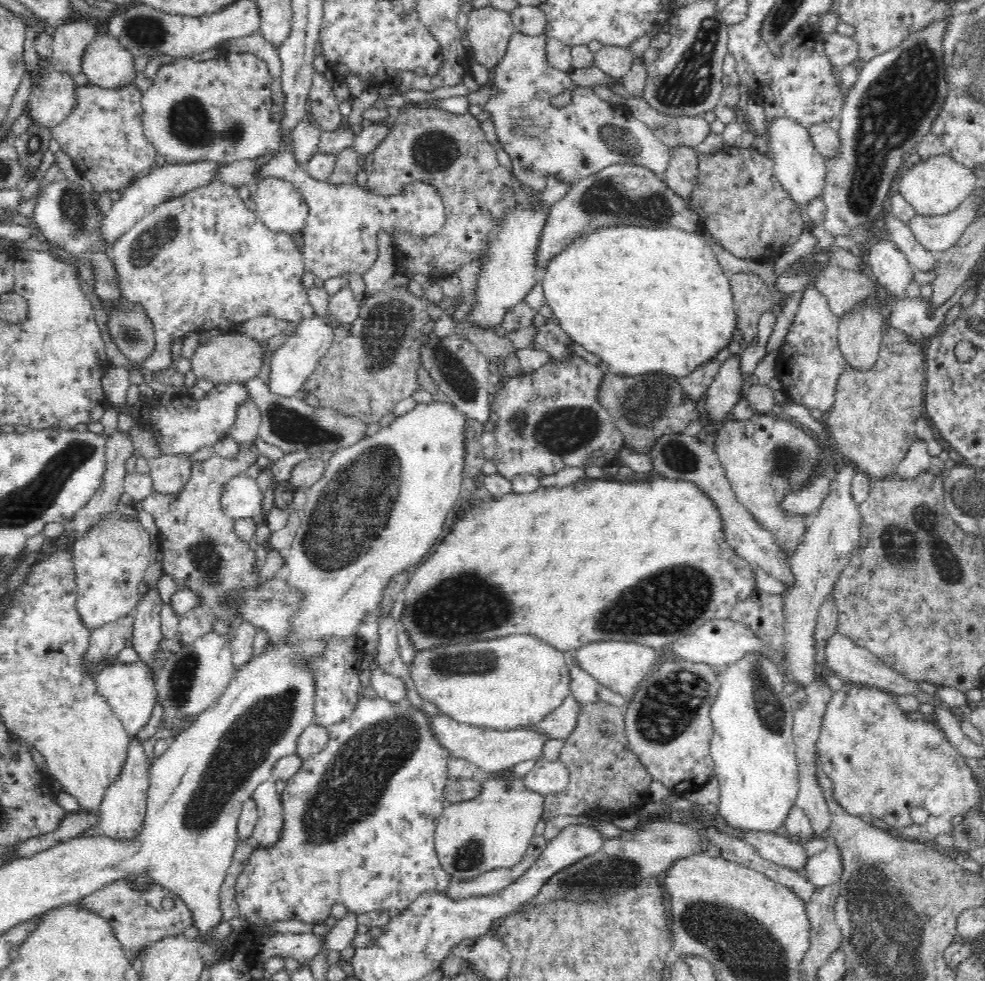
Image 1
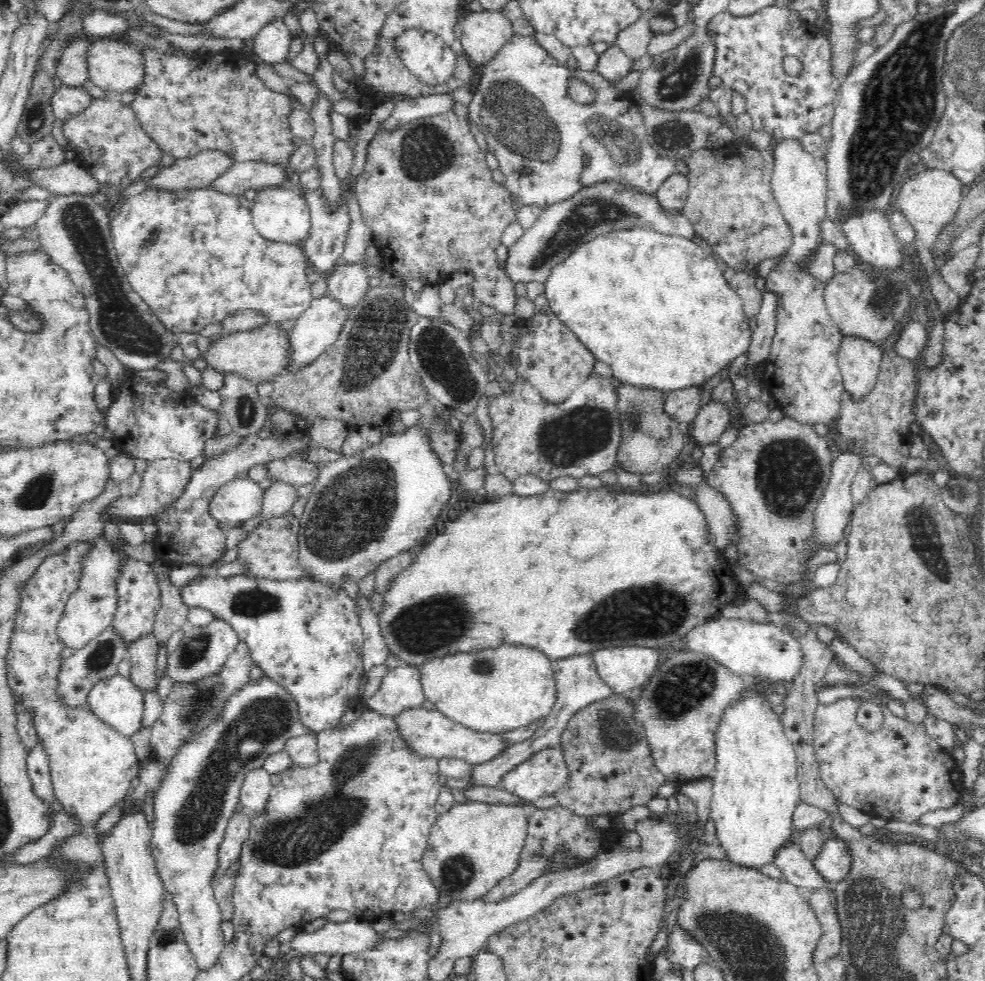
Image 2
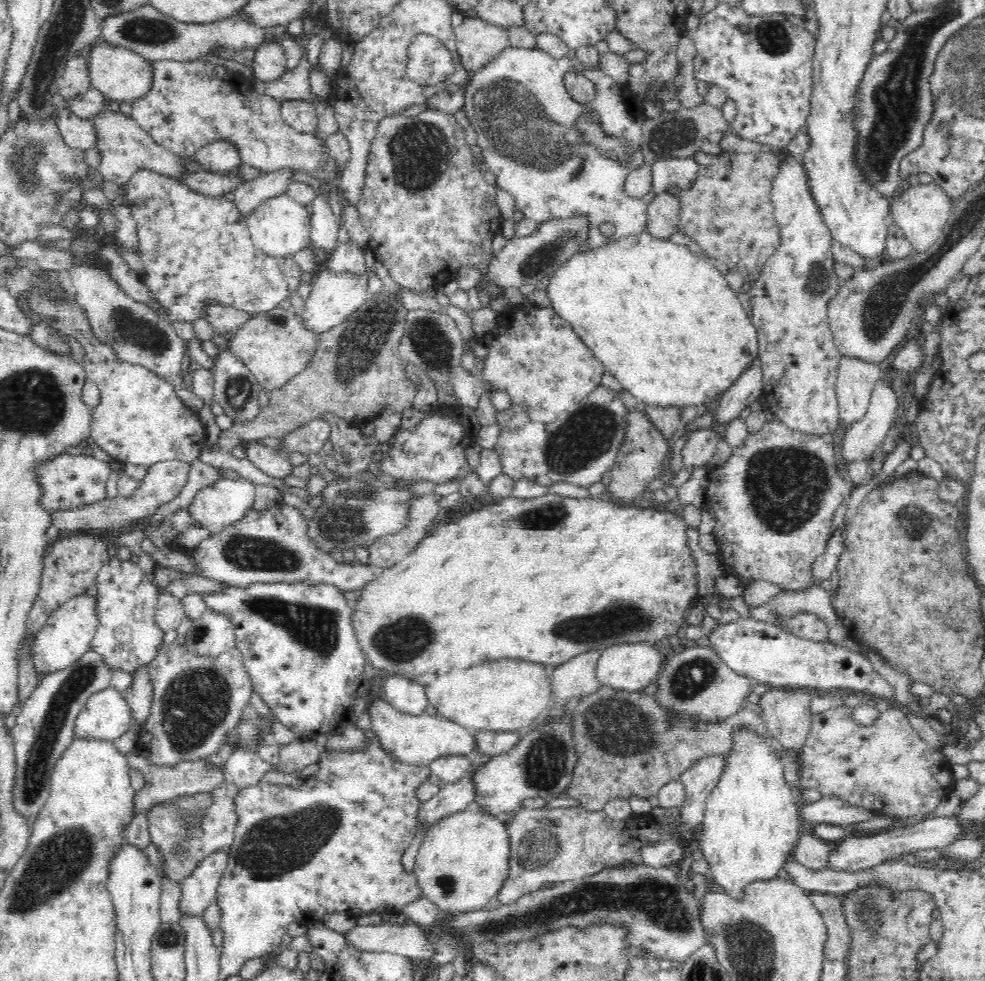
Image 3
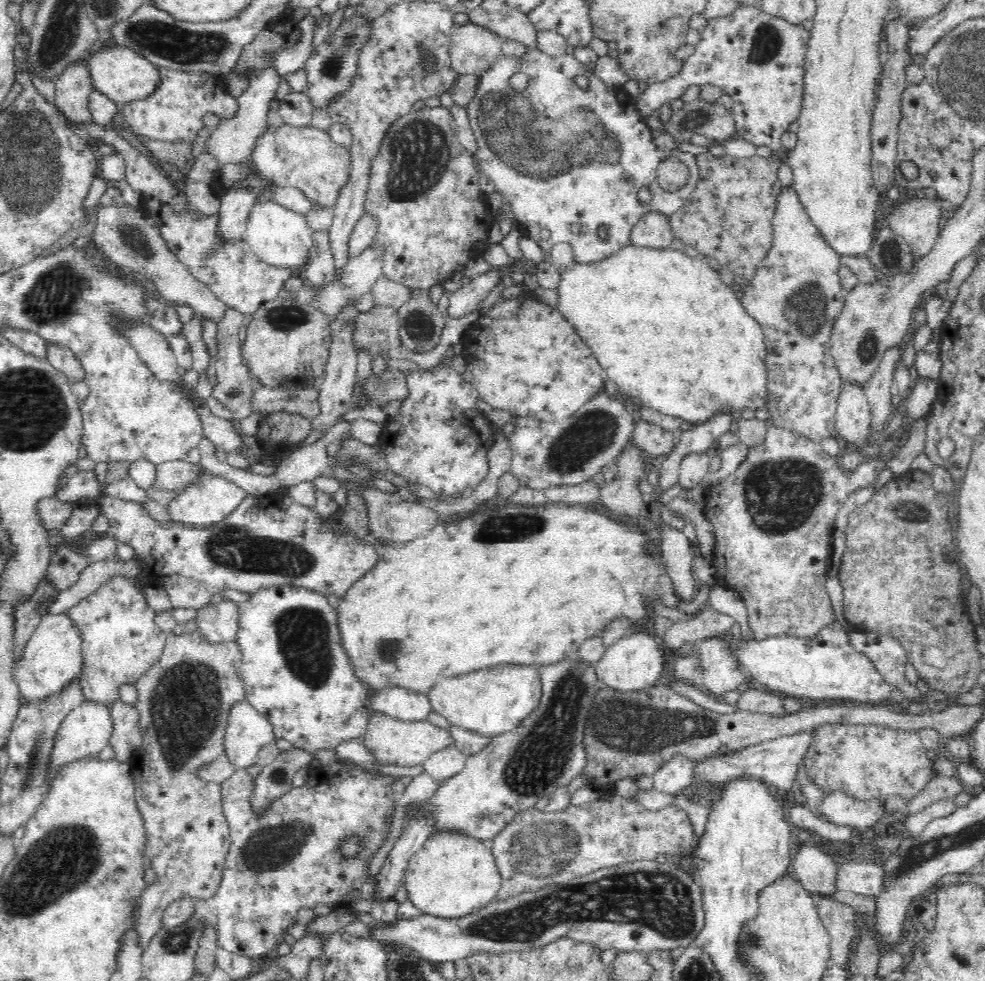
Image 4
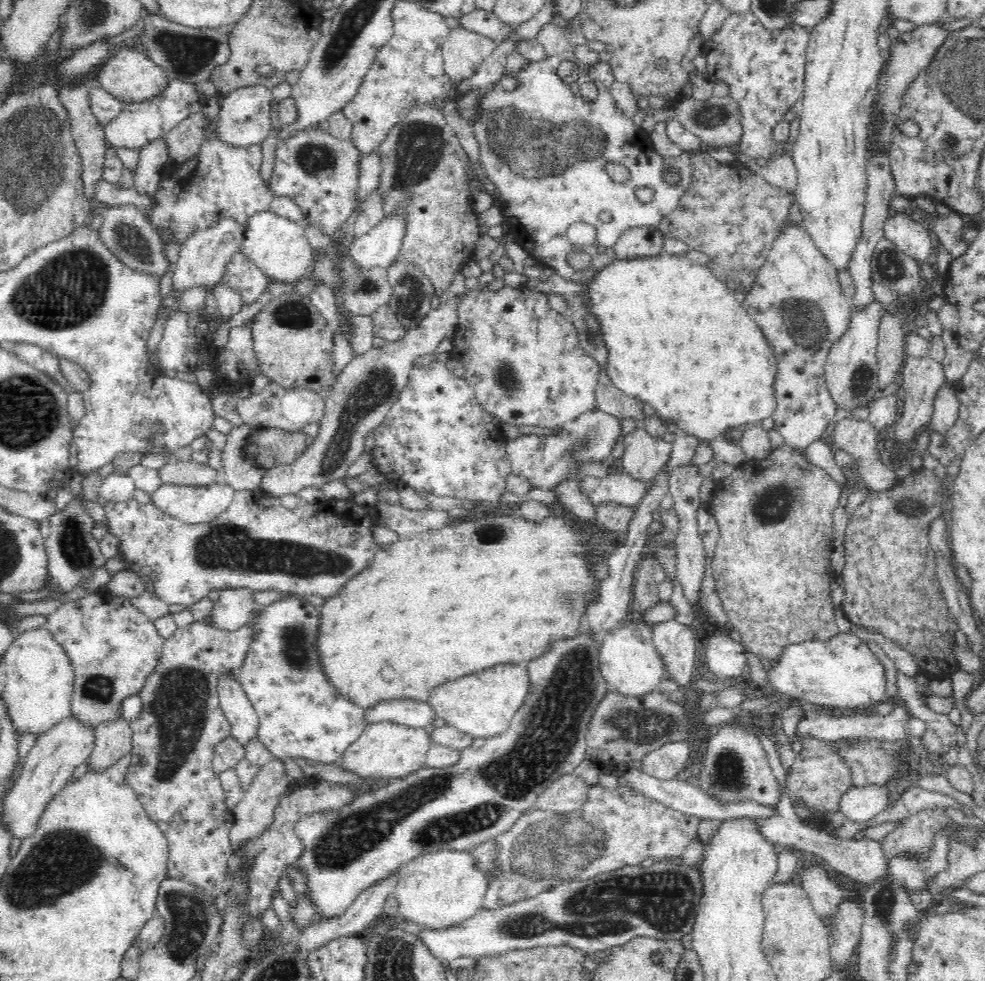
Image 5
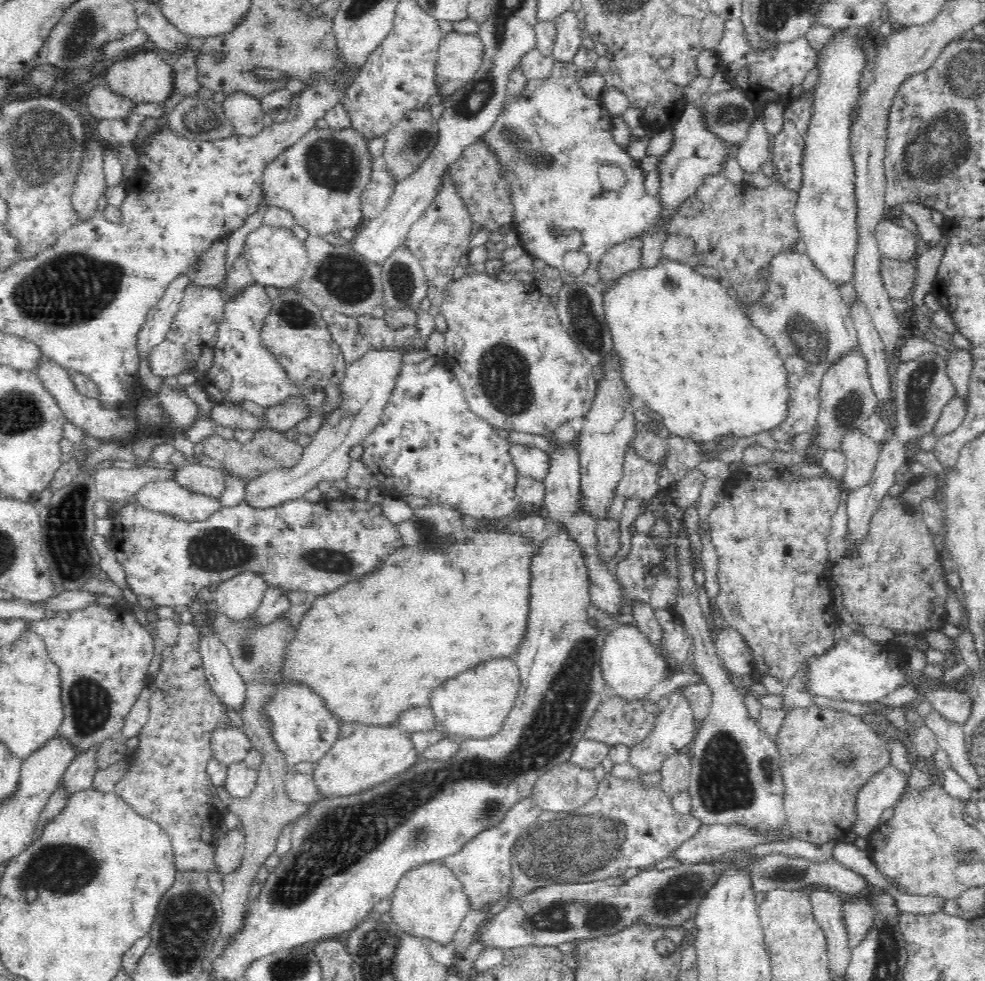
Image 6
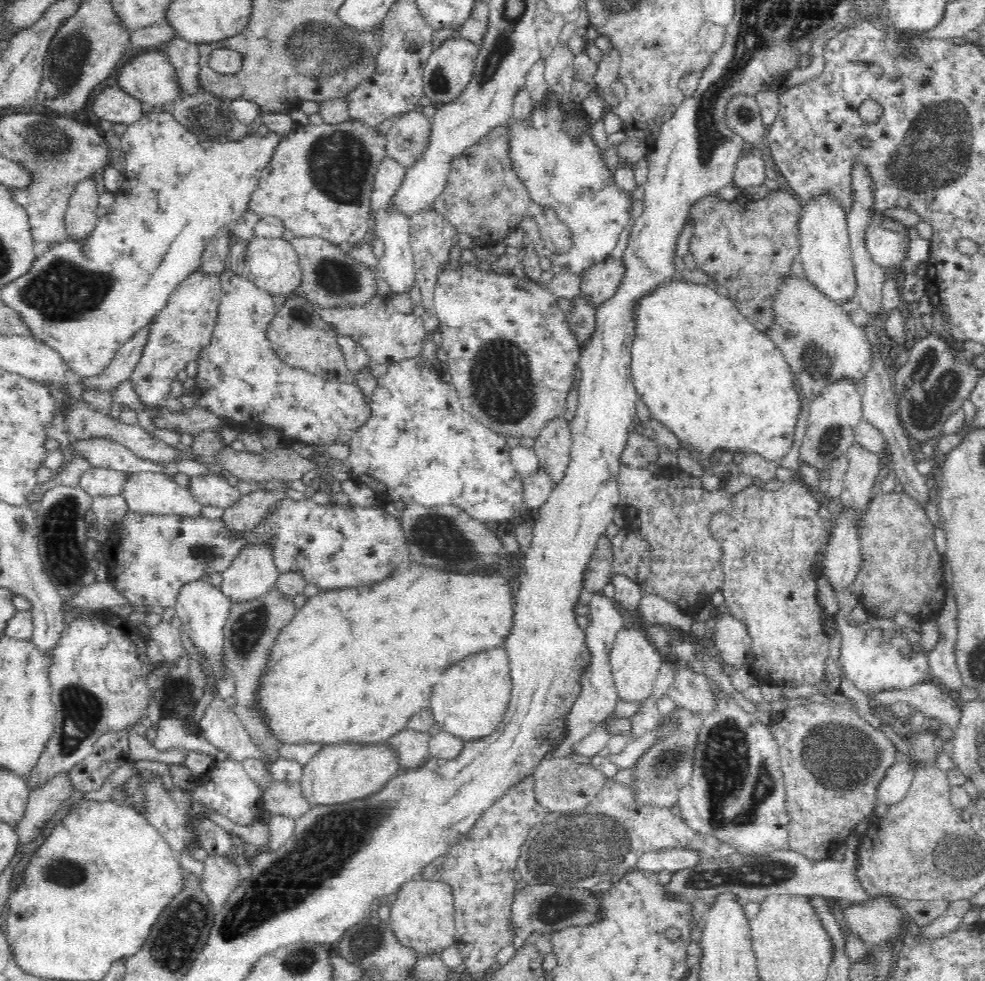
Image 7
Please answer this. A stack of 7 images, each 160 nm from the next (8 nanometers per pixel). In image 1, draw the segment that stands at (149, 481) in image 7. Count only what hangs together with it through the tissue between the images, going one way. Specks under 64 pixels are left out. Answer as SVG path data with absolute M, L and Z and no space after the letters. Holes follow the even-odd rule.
M246 473L230 479L220 495L221 511L230 518L256 518L262 512L262 492Z

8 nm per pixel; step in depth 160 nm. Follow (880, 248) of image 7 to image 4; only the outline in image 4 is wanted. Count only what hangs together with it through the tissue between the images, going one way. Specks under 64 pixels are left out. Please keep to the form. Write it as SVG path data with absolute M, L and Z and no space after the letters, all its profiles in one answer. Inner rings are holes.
M913 193L911 199L899 201L887 218L889 229L907 242L917 258L930 254L940 236L943 202Z

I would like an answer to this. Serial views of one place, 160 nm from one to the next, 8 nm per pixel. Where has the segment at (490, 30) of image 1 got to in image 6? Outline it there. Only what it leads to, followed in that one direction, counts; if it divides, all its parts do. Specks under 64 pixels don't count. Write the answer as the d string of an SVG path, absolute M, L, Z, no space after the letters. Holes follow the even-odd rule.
M450 31L443 35L433 68L433 83L437 94L444 98L458 92L472 80L483 57L483 44L474 33Z

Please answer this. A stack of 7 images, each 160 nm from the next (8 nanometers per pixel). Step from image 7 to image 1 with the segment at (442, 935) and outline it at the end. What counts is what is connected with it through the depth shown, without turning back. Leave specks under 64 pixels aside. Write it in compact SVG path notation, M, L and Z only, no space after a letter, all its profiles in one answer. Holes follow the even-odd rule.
M482 775L481 778L483 782L481 794L473 800L452 803L448 808L443 808L434 830L434 853L442 871L448 874L450 883L470 882L486 872L516 867L535 840L535 828L543 815L544 797L524 789L521 777L504 779L504 777L492 778Z

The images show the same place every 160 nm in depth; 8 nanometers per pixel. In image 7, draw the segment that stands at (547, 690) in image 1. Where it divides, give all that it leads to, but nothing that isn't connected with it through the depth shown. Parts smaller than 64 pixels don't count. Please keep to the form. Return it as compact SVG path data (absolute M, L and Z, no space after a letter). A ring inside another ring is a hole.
M498 645L482 649L482 652L470 654L452 664L440 674L440 680L432 690L434 694L430 696L429 714L440 730L465 742L490 736L502 722L511 697L509 658L505 648Z

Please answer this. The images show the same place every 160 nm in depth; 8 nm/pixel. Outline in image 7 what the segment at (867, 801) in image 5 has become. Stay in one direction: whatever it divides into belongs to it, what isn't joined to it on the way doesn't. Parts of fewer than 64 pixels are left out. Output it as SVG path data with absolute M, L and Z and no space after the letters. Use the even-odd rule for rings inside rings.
M896 761L886 772L877 789L879 803L884 808L907 796L915 774L912 763Z

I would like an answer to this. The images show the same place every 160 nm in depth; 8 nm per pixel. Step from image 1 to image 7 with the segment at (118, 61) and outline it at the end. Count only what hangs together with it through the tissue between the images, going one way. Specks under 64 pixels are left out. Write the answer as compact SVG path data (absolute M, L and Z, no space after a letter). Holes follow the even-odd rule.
M138 51L116 75L120 88L147 106L169 107L182 94L175 68L164 52Z

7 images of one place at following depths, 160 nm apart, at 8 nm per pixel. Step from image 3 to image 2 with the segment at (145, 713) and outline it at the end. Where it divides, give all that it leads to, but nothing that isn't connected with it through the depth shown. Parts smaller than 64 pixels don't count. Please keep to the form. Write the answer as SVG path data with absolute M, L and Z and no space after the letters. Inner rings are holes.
M144 636L138 642L130 643L127 649L131 664L129 679L142 694L156 690L156 655L159 651L158 640L153 636Z

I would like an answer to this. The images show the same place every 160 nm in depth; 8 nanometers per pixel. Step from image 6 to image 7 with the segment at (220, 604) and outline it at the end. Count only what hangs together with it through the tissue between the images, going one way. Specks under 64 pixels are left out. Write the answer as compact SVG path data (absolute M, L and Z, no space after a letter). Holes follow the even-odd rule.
M266 539L248 541L239 548L228 568L221 572L221 590L225 596L230 598L231 602L258 598L264 592L268 592L270 588L275 587L280 573L276 563L274 563L274 545L272 545L272 541L266 541Z

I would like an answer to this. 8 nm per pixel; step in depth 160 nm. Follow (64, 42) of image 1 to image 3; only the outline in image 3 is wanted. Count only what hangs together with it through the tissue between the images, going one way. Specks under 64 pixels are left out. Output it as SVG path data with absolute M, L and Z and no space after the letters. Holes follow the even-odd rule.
M82 56L70 59L57 84L57 93L69 102L72 98L84 96L90 89L91 78L87 60Z

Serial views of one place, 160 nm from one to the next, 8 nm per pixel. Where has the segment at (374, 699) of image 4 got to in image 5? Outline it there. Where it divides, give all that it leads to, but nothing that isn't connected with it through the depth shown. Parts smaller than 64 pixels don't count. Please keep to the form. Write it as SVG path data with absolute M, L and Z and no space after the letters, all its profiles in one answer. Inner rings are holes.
M392 700L392 704L380 704L380 708L364 711L367 723L392 721L412 728L429 728L435 718L434 710L427 702L420 700Z

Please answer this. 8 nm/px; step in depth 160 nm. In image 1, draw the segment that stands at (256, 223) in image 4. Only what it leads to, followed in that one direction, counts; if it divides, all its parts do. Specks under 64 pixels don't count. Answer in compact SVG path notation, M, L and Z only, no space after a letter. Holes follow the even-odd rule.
M266 178L256 184L254 193L255 213L268 230L294 236L306 226L309 208L292 184Z

